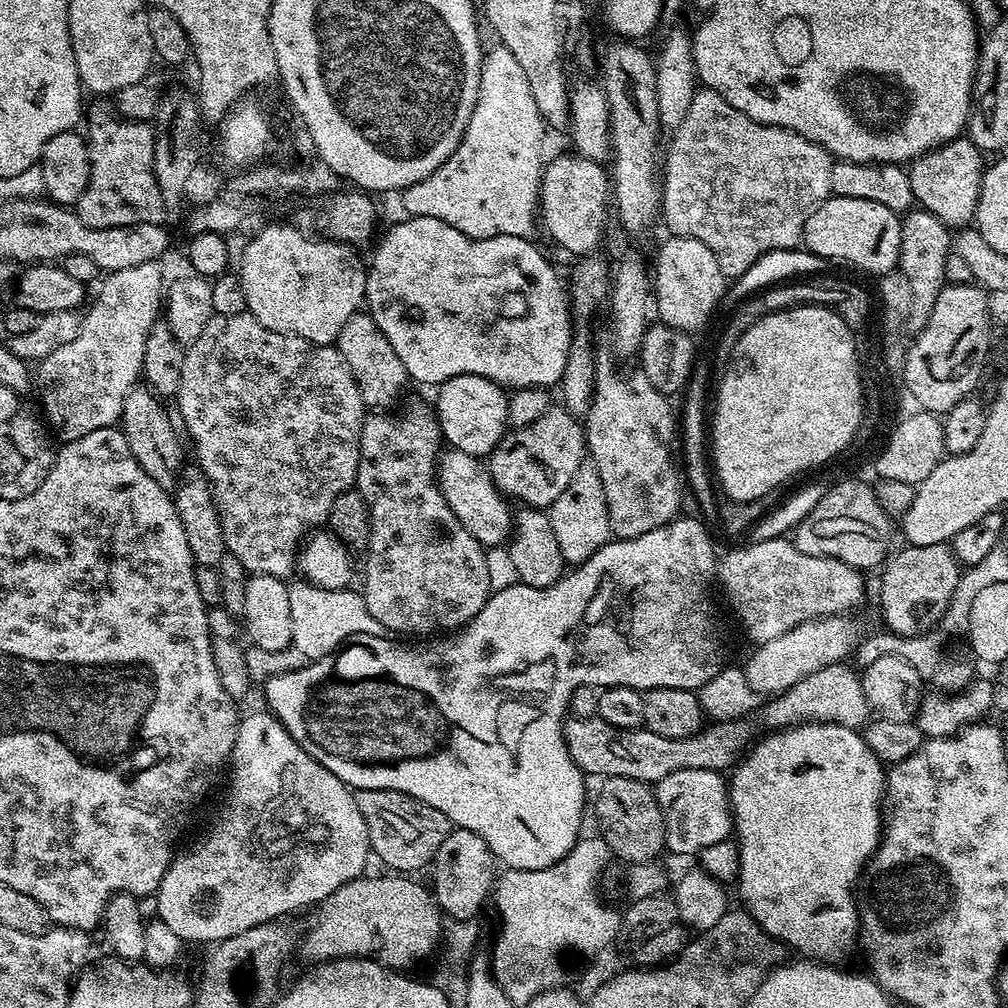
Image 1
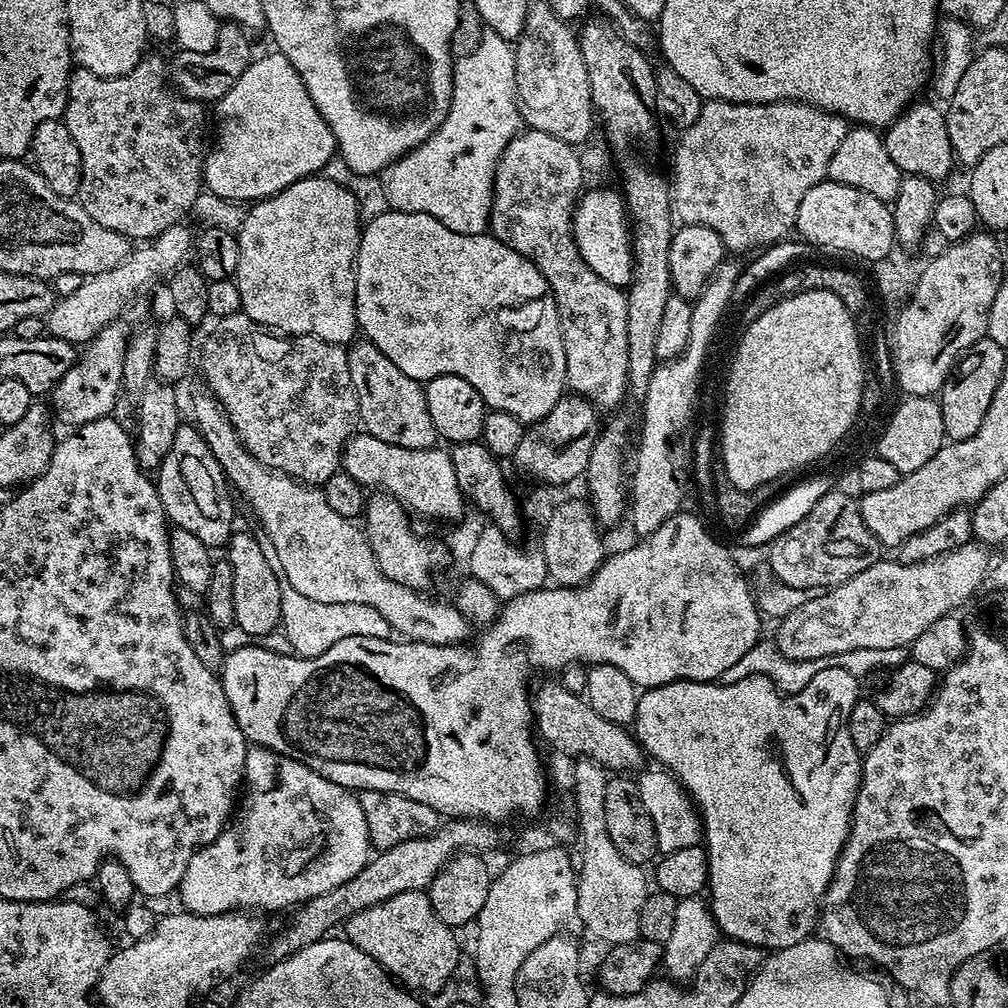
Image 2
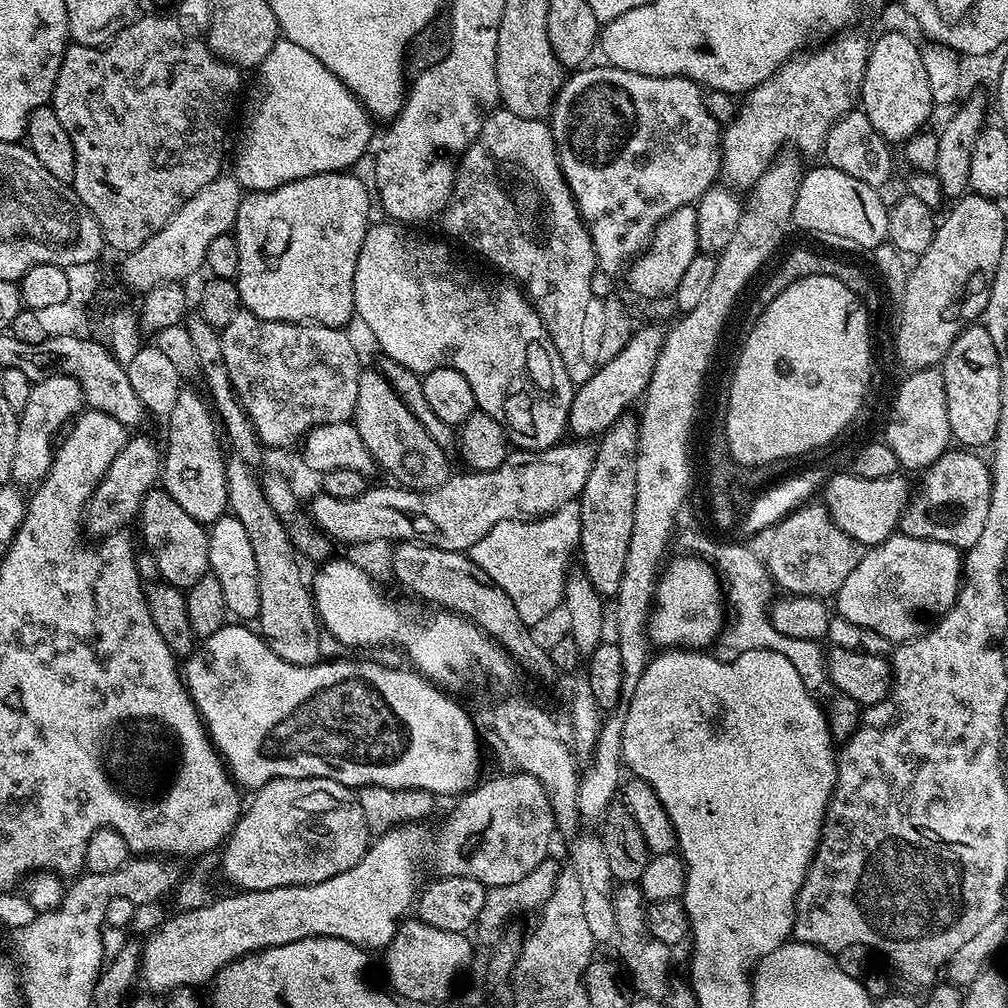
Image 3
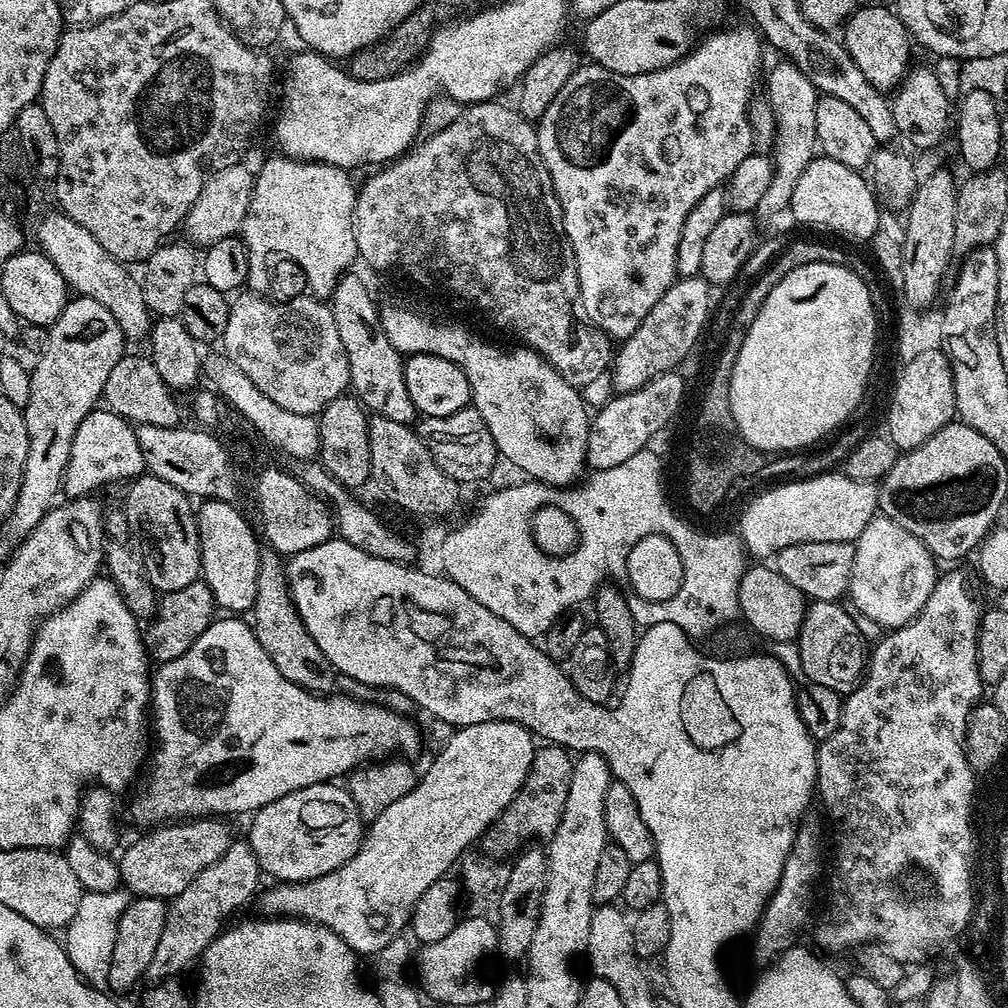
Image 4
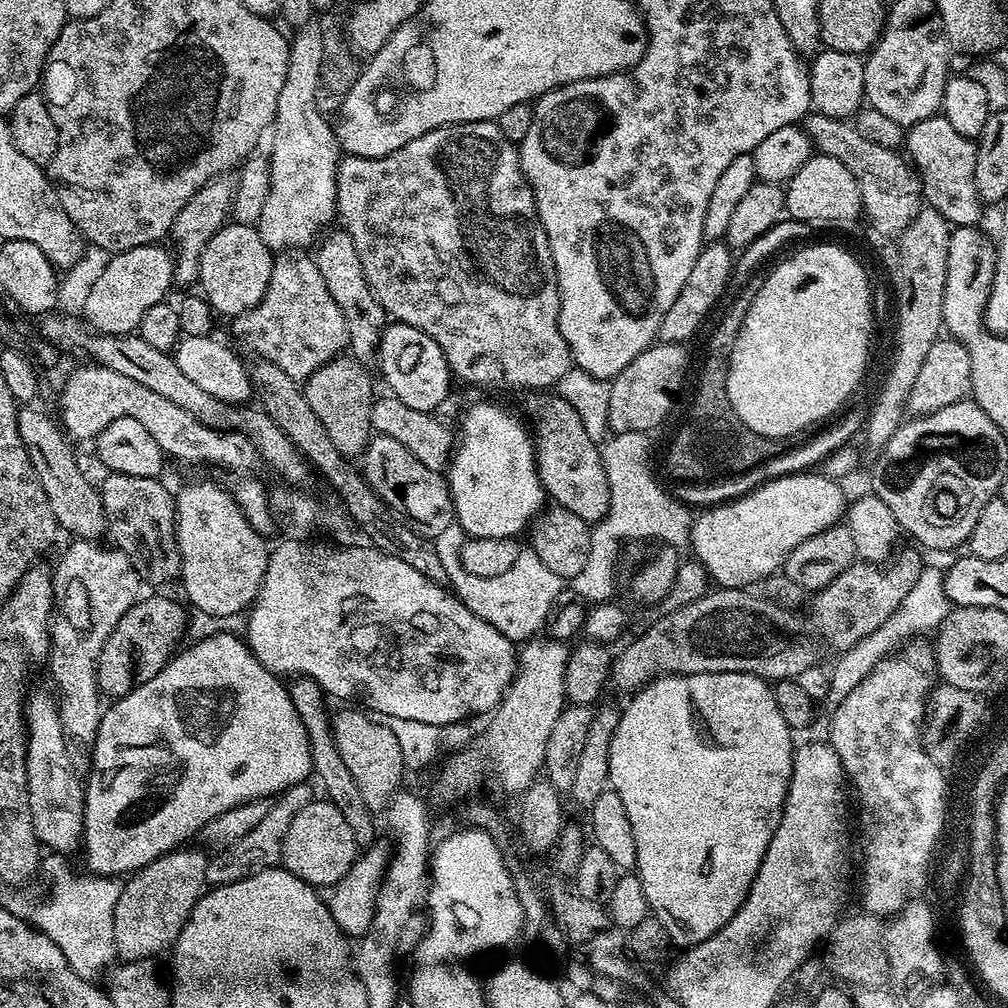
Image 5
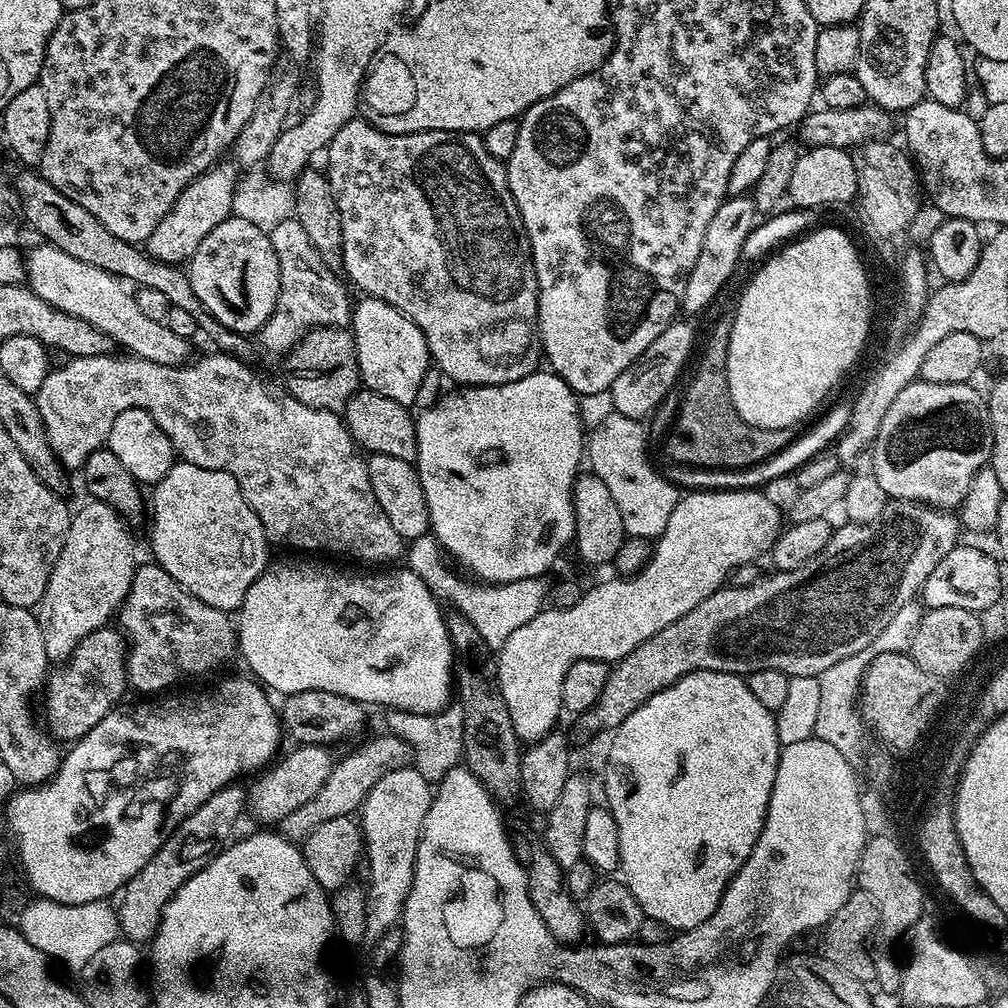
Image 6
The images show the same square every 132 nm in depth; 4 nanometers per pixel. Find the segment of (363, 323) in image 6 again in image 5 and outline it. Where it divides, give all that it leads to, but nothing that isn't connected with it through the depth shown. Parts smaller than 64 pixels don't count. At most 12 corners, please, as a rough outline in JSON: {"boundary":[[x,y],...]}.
{"boundary":[[392,322],[380,340],[387,391],[435,413],[454,385],[442,346]]}

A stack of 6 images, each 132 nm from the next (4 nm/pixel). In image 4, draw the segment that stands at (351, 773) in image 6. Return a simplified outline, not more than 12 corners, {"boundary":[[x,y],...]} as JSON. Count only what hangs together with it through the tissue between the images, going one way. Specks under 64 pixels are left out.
{"boundary":[[233,839],[168,904],[143,979],[176,978],[261,887],[247,839]]}

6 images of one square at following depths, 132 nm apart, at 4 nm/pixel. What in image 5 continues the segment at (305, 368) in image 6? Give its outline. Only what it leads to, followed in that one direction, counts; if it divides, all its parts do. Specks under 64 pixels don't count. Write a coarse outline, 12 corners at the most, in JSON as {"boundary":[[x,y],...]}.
{"boundary":[[351,354],[302,387],[330,442],[356,458],[372,439],[372,376]]}

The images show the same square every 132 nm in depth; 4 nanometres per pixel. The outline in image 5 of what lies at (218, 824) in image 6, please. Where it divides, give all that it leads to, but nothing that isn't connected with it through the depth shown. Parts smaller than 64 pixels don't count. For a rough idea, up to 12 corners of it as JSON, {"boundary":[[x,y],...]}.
{"boundary":[[166,852],[121,883],[121,961],[176,943],[206,891],[209,857]]}

